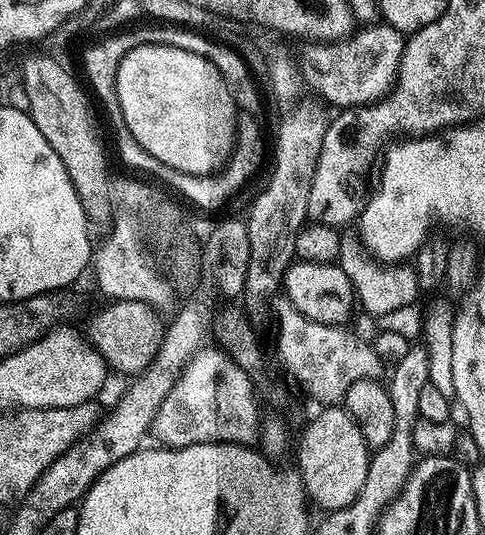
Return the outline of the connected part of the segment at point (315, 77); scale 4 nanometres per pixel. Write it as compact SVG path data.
M384 21L364 27L367 27L364 31L356 30L338 43L311 43L308 46L307 73L316 91L335 109L378 103L391 94L399 76L405 35Z

